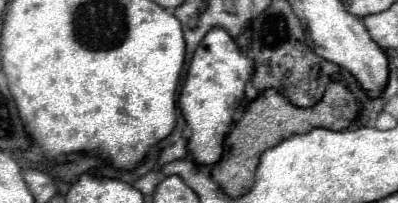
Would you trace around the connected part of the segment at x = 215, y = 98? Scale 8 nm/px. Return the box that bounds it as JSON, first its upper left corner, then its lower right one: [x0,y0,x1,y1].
[178,28,252,166]

